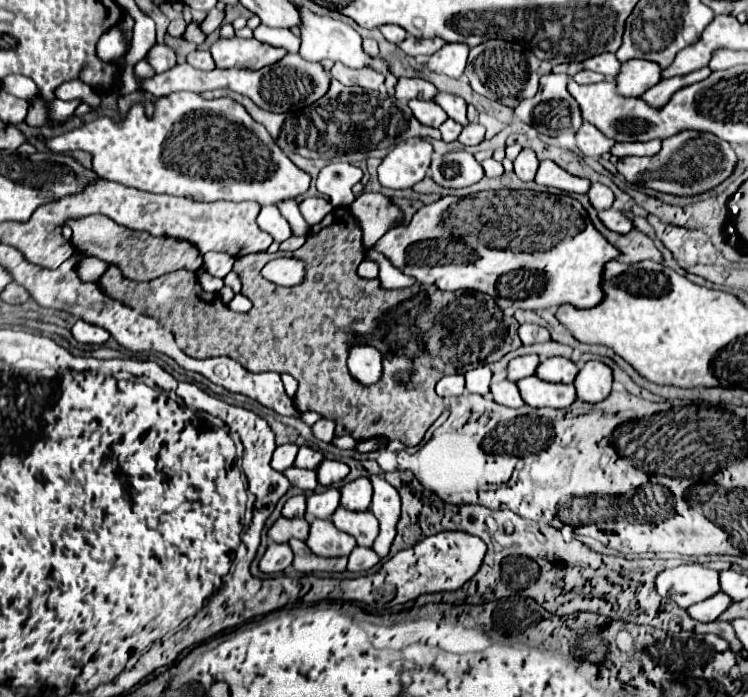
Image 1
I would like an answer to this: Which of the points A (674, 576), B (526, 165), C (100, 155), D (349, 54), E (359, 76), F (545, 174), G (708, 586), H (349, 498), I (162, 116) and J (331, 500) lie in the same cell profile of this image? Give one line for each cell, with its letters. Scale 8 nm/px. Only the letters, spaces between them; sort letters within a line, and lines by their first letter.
A G
B
C I
D
E
F
H
J

